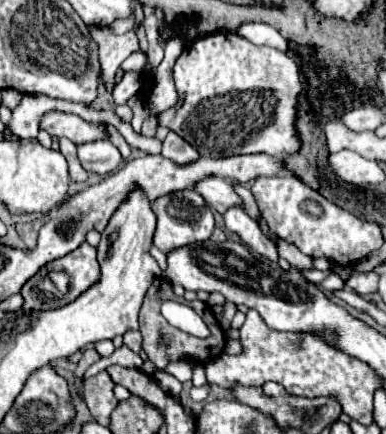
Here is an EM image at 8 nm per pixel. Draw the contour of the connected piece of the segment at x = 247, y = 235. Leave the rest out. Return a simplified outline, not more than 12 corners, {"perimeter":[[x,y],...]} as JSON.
{"perimeter":[[239,207],[223,215],[251,251],[279,261],[277,247]]}

